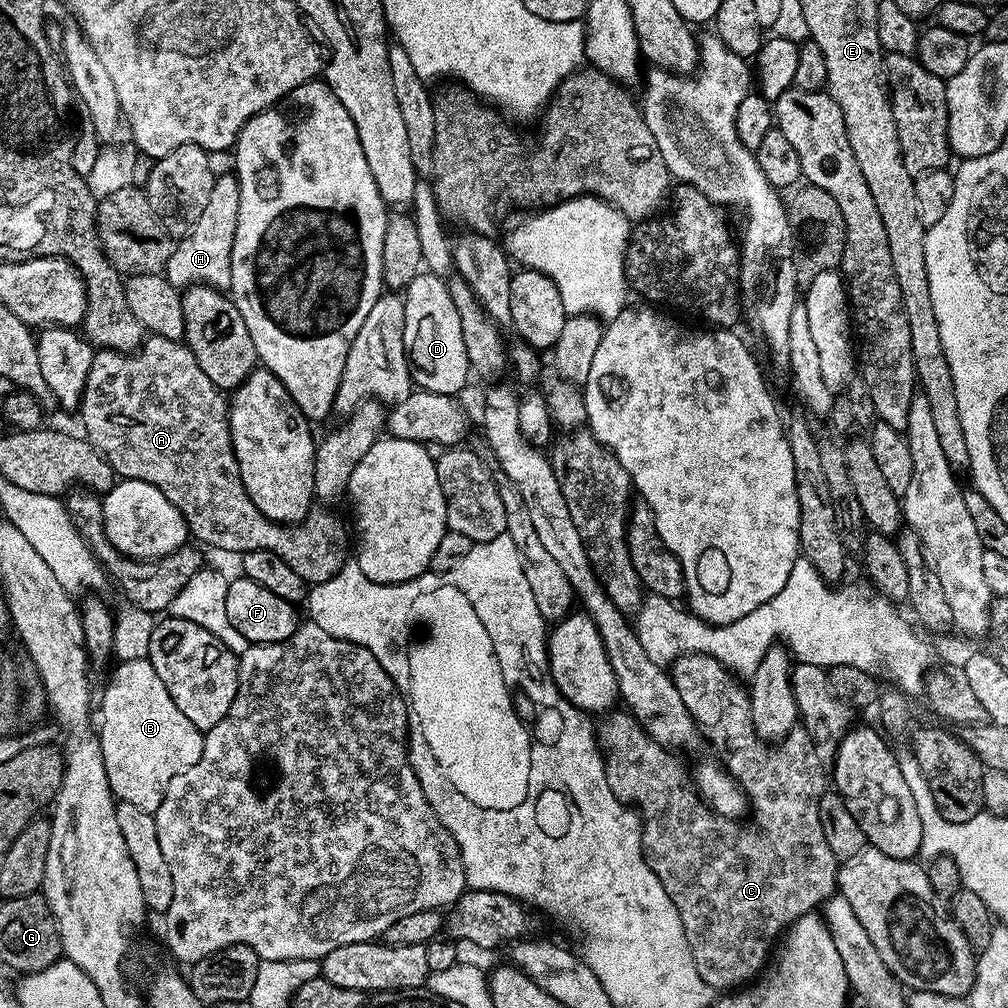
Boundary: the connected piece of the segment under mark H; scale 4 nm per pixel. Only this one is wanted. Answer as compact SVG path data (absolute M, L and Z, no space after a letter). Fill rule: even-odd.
M217 175L214 187L210 190L210 198L202 209L202 218L198 218L191 230L175 241L164 268L163 275L167 276L174 287L183 290L194 284L205 284L221 290L231 289L230 258L234 246L234 230L238 230L239 201L240 183L235 175Z

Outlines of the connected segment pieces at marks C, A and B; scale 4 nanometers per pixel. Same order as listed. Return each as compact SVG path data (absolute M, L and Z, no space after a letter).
M693 652L691 654L677 656L670 665L670 675L674 686L678 686L678 690L682 694L682 702L686 702L686 710L690 710L690 714L694 718L699 735L703 739L705 736L712 743L713 750L717 752L715 755L718 757L719 763L723 764L725 770L740 783L740 787L743 788L744 793L748 796L750 801L750 816L756 819L756 828L743 828L743 823L735 820L727 820L726 817L719 816L717 812L713 812L700 799L700 794L696 791L693 781L690 779L689 769L687 772L684 769L683 762L676 757L679 755L675 751L661 746L654 738L647 736L644 728L633 718L631 712L627 710L619 710L620 712L612 710L607 714L601 715L599 717L600 724L598 720L594 731L601 753L603 753L604 777L614 794L614 798L618 798L623 804L635 808L640 814L640 822L644 826L642 830L644 857L650 866L650 870L654 870L658 882L662 882L666 894L670 894L674 906L678 906L678 914L682 918L686 942L690 946L690 954L694 958L694 966L698 970L702 982L706 982L713 990L736 990L741 986L747 985L749 982L755 981L761 975L762 969L765 967L774 945L781 939L782 933L790 925L796 923L798 918L807 916L813 910L819 909L824 901L837 895L836 879L838 878L840 864L836 859L834 850L830 850L829 844L826 843L826 834L822 834L822 818L818 818L818 806L826 791L826 785L824 785L824 776L826 780L826 766L818 758L818 754L814 754L814 742L810 742L810 734L803 726L790 729L782 740L773 743L771 746L761 740L751 722L751 698L749 696L749 689L720 660L716 660L712 656L705 656L703 652Z
M149 335L135 352L100 350L93 355L78 415L84 423L83 435L108 459L117 477L150 482L150 486L162 490L182 514L189 533L201 540L201 545L209 544L212 548L235 554L270 550L310 586L334 578L334 574L338 574L338 570L350 560L349 529L347 532L343 522L324 506L313 507L308 517L298 524L279 524L266 518L266 514L250 502L250 494L246 494L246 486L242 486L228 414L222 410L225 404L225 393L206 378L202 366L198 366L198 358L194 358L187 344Z
M147 659L117 663L115 667L112 685L98 700L98 735L106 778L117 801L130 802L130 806L139 806L141 810L155 814L158 806L162 806L162 798L166 798L166 786L170 786L171 780L178 778L182 770L190 770L190 766L202 758L204 733L178 710L178 706L174 706L170 690L166 690L162 678L158 678L158 670L154 670Z

